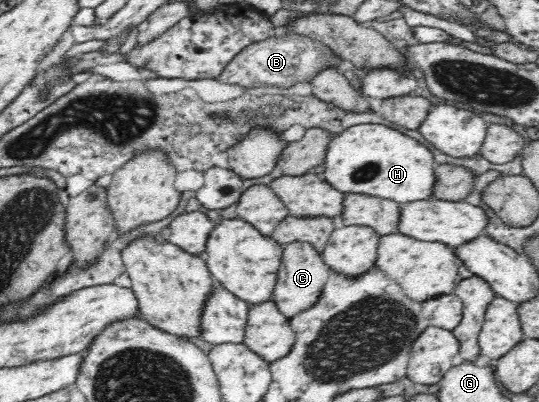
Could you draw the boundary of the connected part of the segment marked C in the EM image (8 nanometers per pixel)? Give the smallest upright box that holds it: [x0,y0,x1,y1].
[272,241,332,320]

